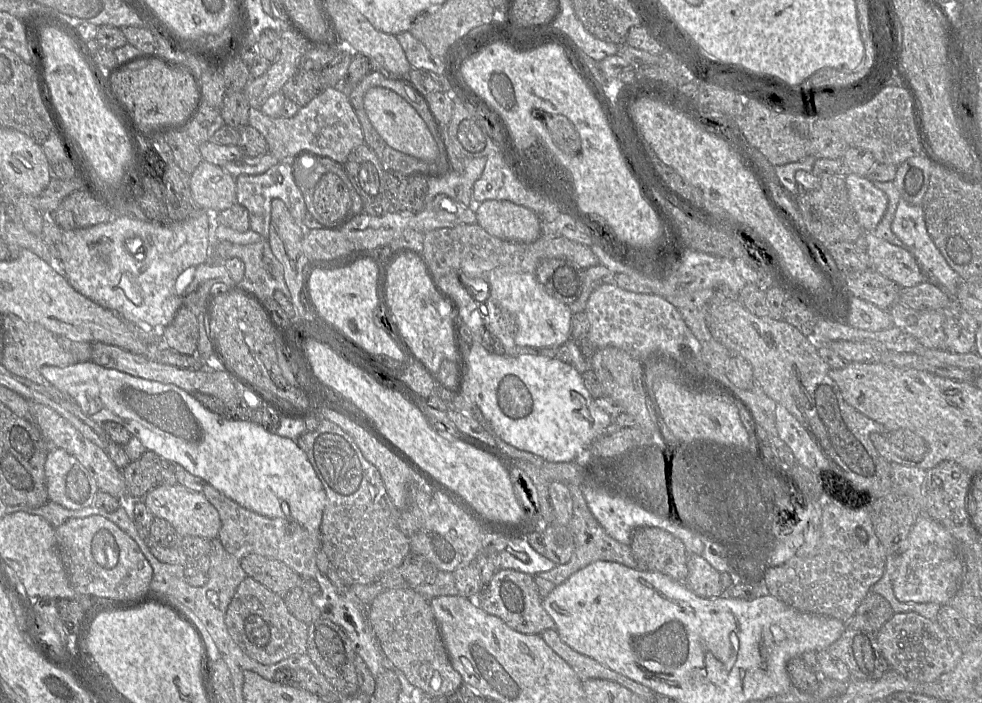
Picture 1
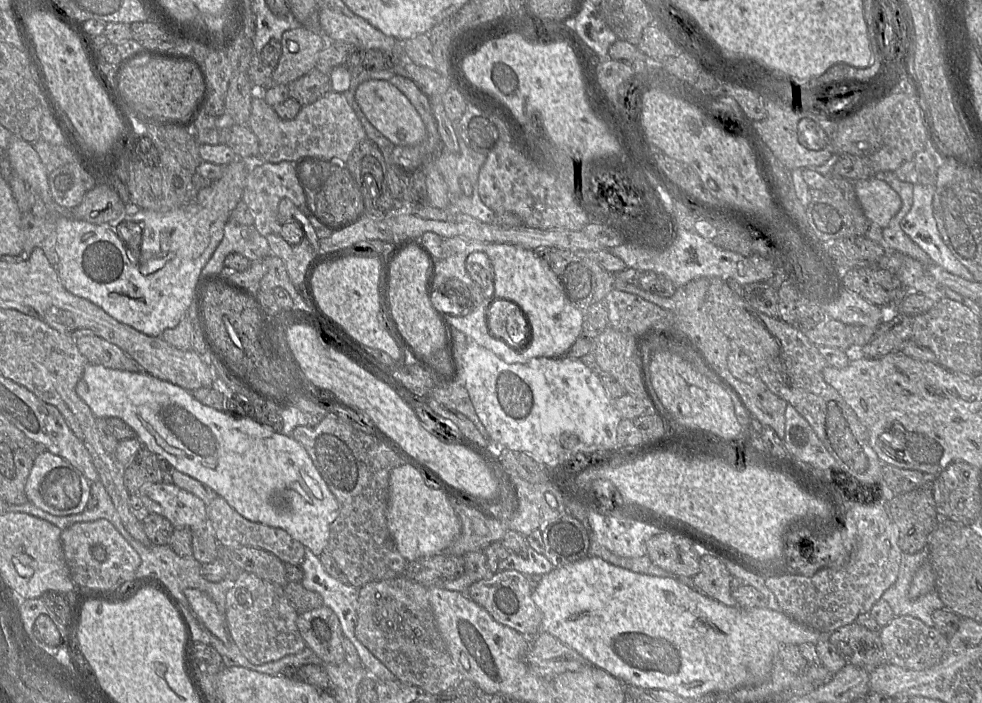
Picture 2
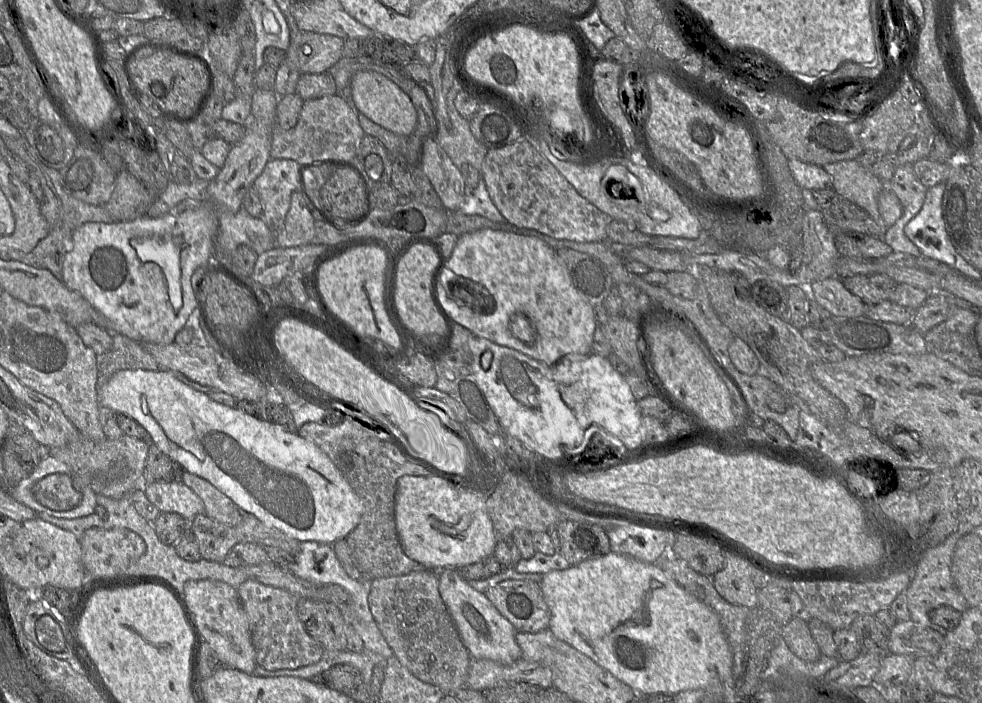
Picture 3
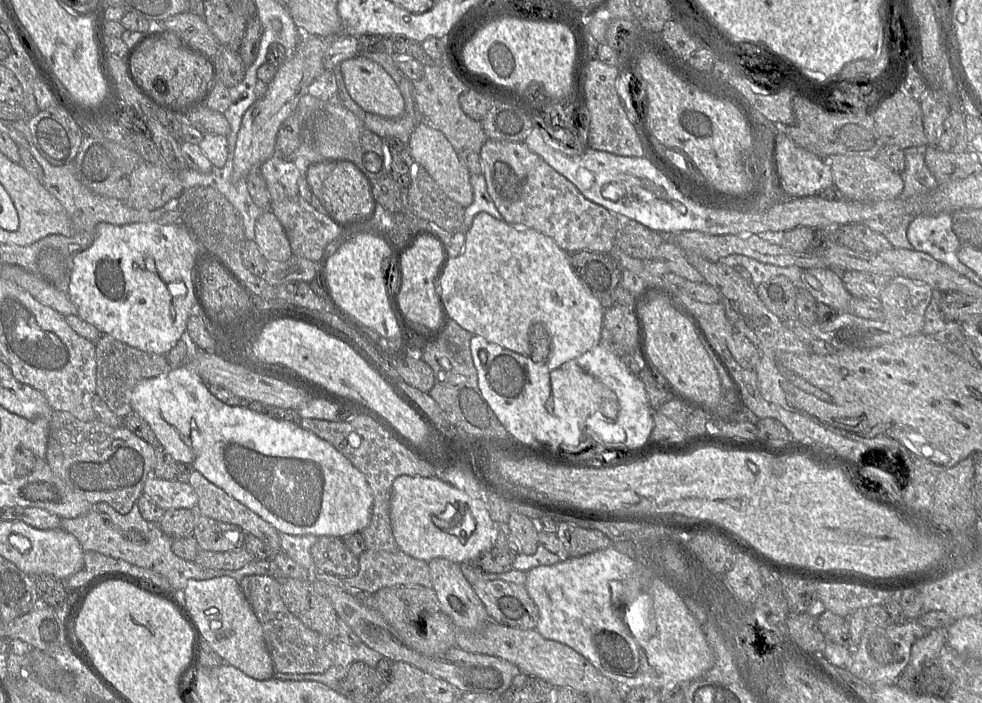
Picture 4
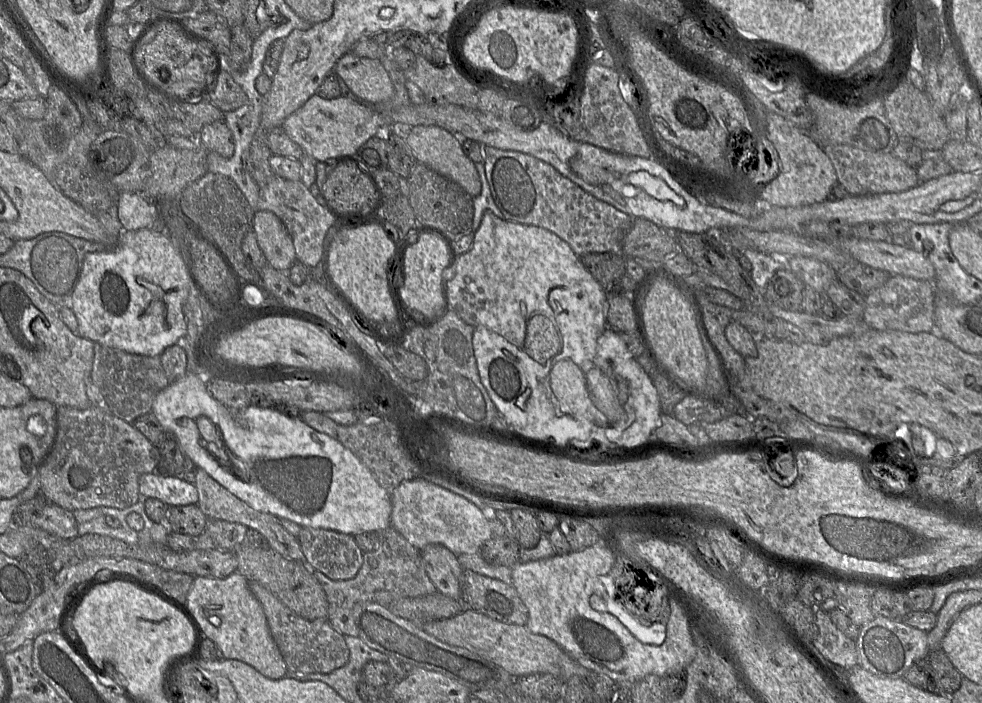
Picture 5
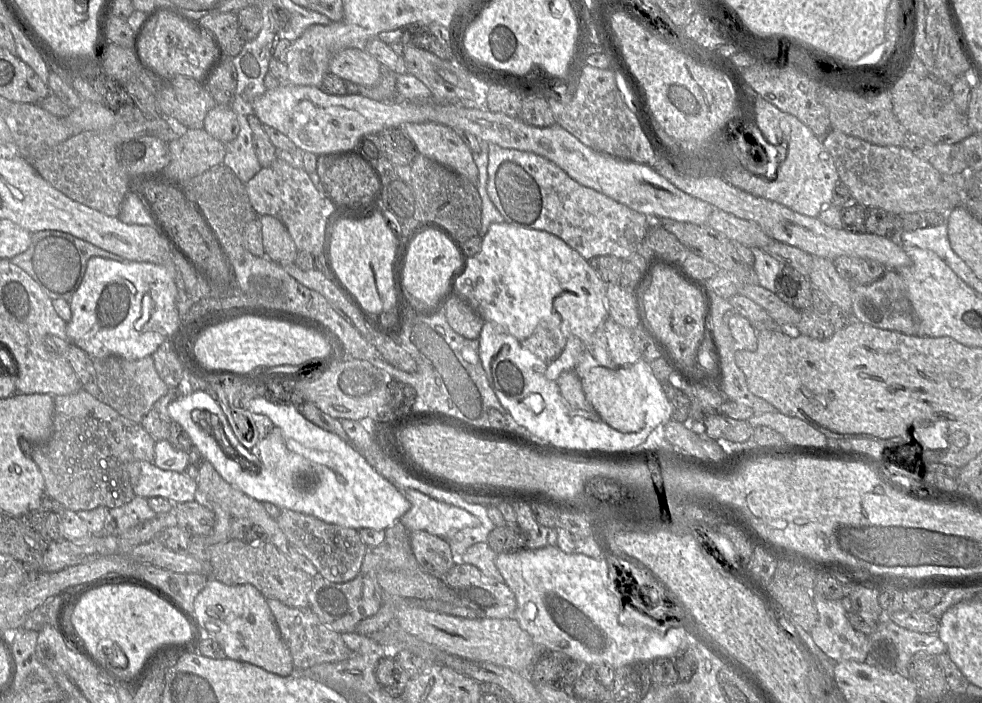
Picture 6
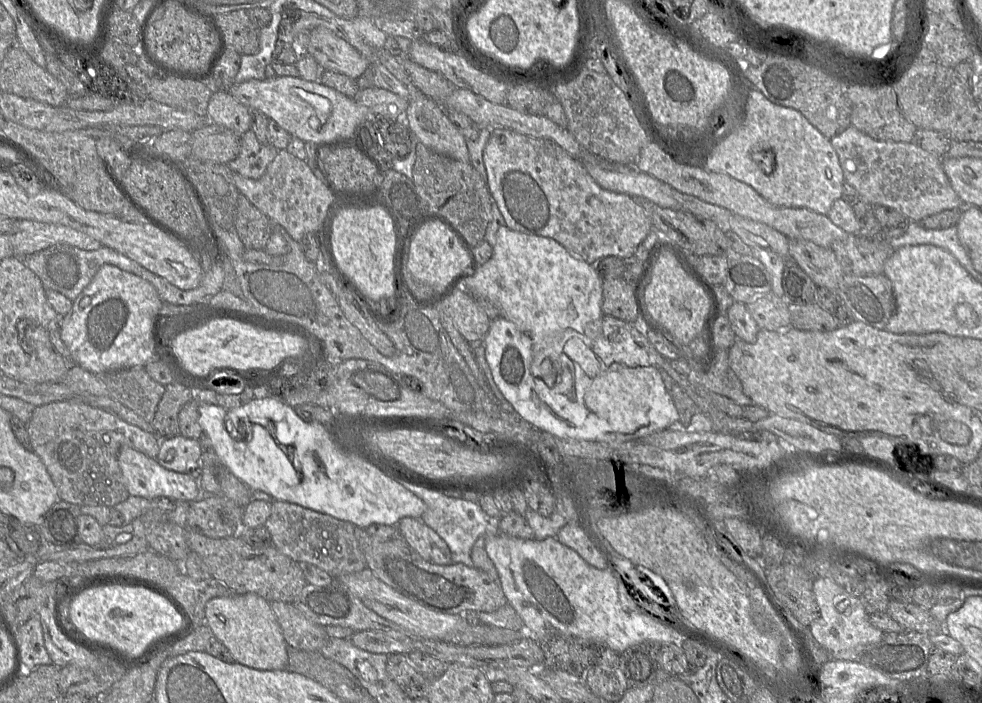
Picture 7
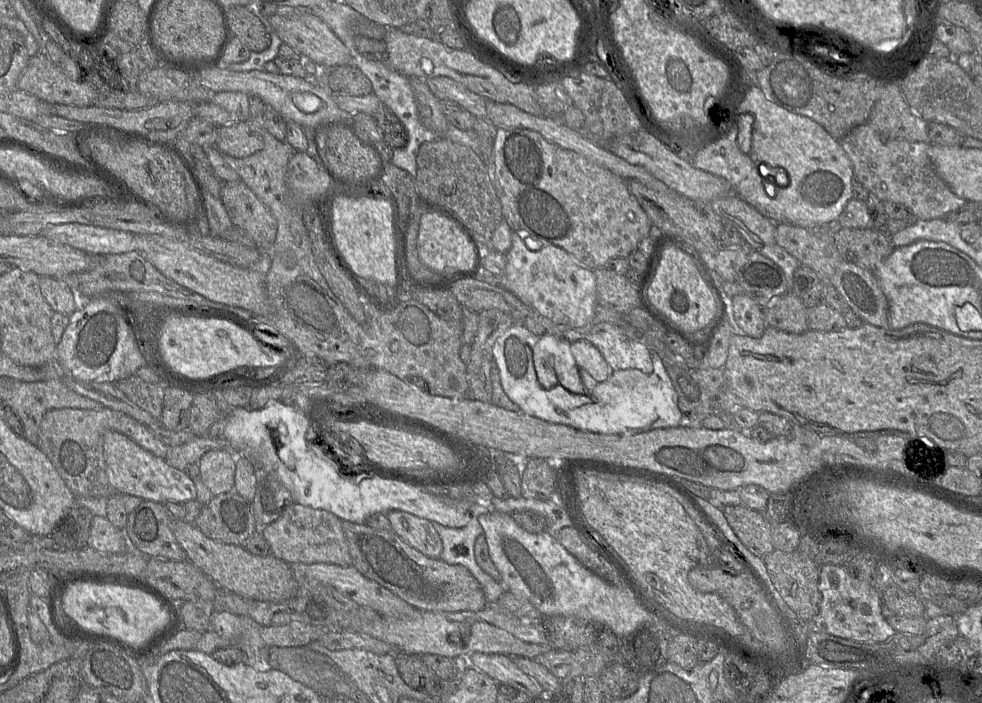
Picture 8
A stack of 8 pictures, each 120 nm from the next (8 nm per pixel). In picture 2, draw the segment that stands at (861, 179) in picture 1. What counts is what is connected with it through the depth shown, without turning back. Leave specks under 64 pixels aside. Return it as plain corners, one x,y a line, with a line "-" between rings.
880,175
854,182
854,190
865,216
885,228
902,207
898,193

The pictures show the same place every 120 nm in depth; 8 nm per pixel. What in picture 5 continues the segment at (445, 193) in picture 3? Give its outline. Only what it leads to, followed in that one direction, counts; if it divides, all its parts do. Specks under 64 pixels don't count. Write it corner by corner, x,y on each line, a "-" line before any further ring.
418,125
410,128
400,128
412,151
416,162
426,165
438,174
460,185
472,197
481,192
481,181
475,163
464,153
462,139
455,134
435,125

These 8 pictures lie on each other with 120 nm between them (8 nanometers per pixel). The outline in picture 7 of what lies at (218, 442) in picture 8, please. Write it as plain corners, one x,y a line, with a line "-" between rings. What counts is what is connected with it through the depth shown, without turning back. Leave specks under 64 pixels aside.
178,434
161,439
156,460
168,470
185,473
186,468
197,466
201,455
202,450
199,440
186,438

